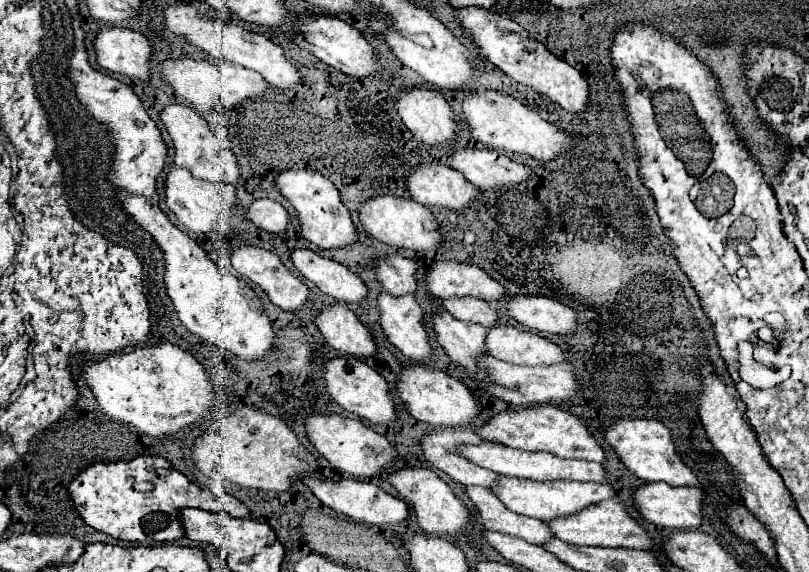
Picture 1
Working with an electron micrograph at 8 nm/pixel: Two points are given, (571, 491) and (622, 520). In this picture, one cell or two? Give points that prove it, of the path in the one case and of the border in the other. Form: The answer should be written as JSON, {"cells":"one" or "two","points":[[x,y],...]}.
{"cells":"two","points":[[548,523],[551,520],[555,520],[555,518],[567,518],[567,516],[577,514],[577,512],[603,502],[603,500],[617,497]]}

